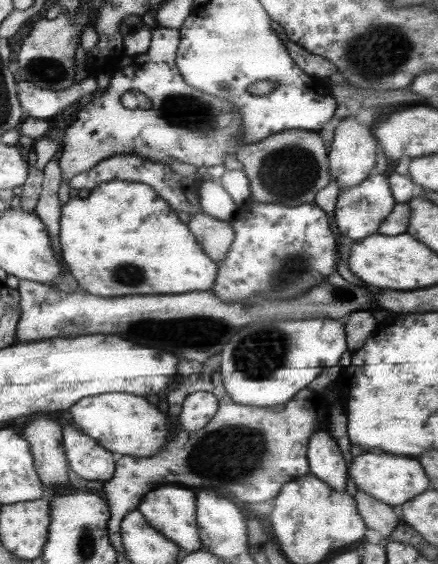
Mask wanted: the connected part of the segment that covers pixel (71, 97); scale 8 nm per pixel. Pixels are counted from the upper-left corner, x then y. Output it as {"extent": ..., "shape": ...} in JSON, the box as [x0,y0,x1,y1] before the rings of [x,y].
{"extent":[19,76,98,122],"shape":[[[87,76],[82,82],[76,82],[69,88],[52,91],[36,87],[34,83],[19,80],[19,100],[23,106],[24,117],[47,120],[52,122],[52,117],[58,113],[65,113],[70,104],[77,103],[81,97],[98,89],[96,78]]]}

